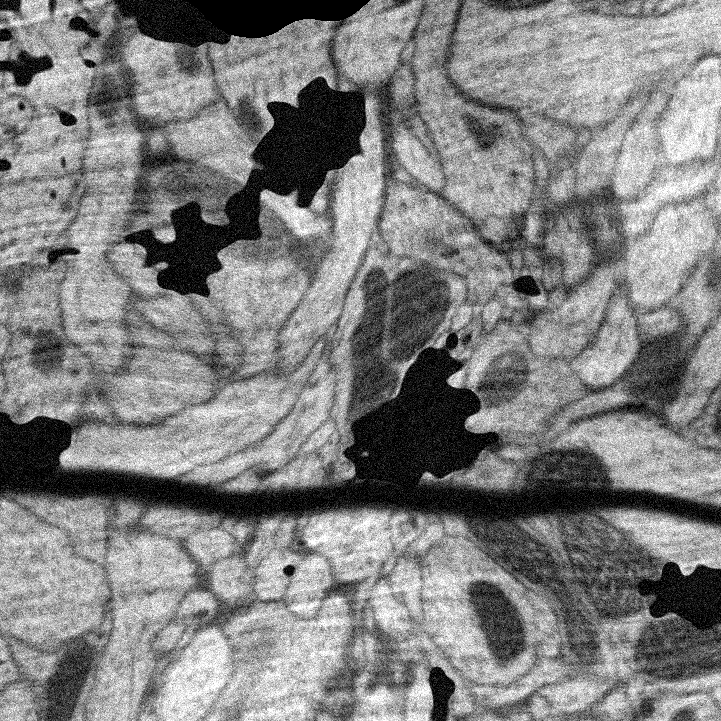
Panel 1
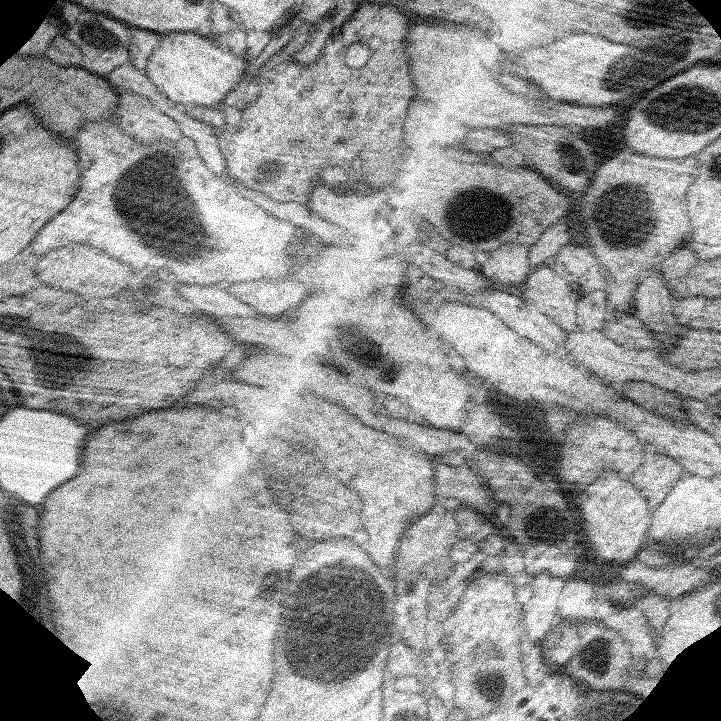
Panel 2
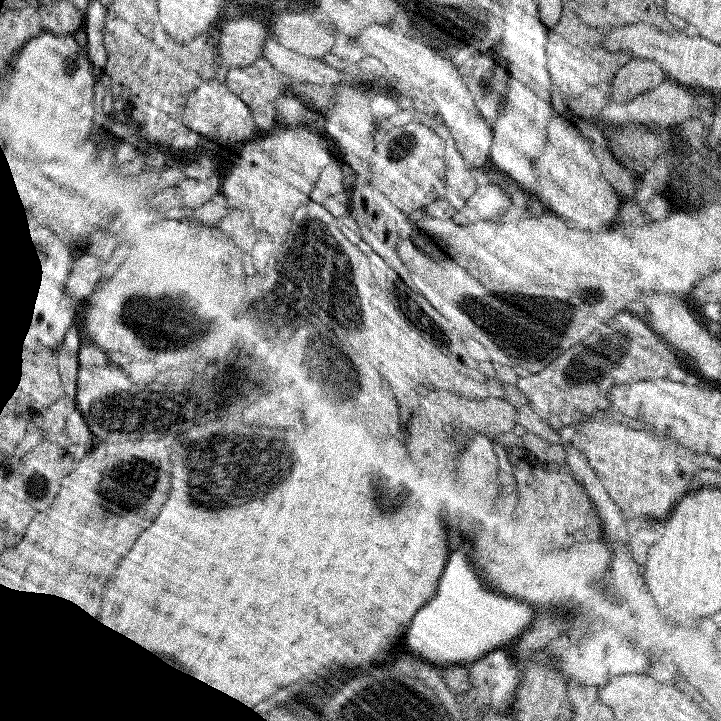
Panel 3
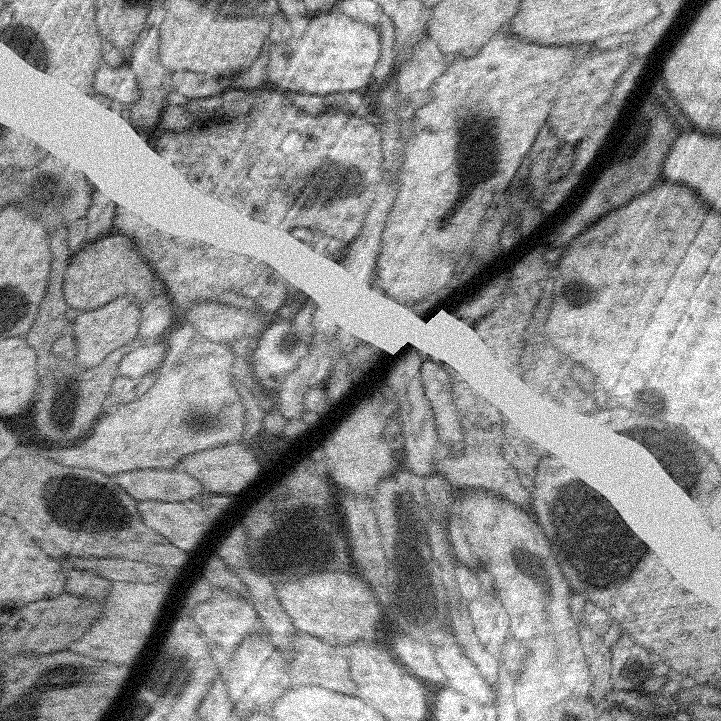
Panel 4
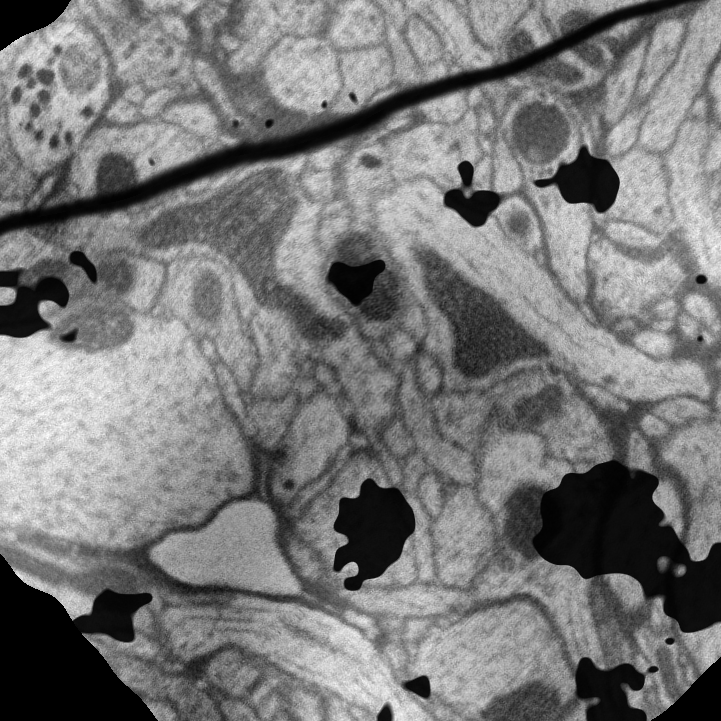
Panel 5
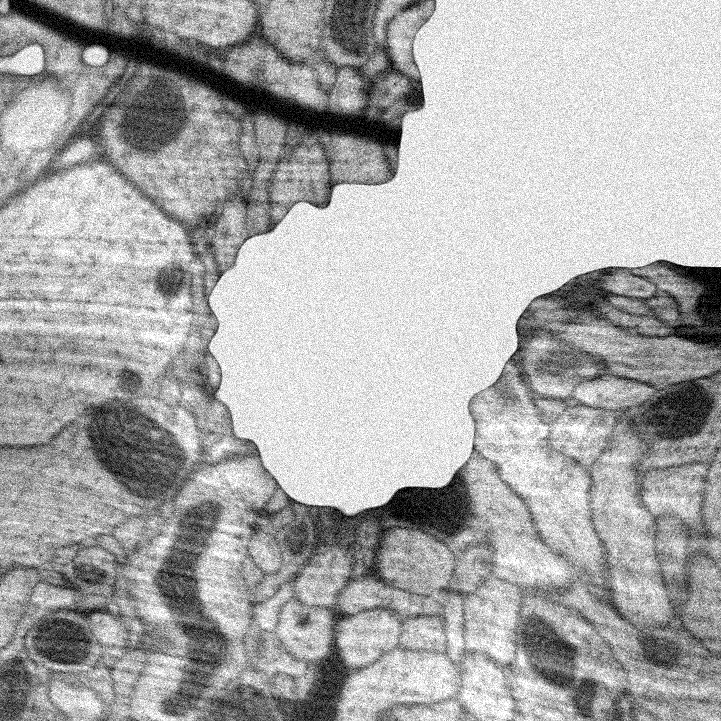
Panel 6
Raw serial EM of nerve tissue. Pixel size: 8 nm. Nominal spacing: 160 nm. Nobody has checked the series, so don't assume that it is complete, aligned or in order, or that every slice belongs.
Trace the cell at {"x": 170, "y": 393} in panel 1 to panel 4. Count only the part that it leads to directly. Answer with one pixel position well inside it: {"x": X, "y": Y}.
{"x": 105, "y": 270}

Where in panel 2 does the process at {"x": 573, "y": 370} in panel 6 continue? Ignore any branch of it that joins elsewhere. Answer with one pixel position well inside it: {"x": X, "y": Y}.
{"x": 509, "y": 265}

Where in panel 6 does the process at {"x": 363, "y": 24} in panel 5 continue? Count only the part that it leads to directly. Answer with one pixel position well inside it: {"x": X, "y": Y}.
{"x": 426, "y": 633}

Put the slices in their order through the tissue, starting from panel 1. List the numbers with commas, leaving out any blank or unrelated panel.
1, 3, 5, 2, 4, 6

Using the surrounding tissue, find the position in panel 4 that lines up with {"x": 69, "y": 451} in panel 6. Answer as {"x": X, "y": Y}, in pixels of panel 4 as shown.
{"x": 708, "y": 484}

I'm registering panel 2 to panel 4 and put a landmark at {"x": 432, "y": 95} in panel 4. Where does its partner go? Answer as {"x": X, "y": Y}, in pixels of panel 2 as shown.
{"x": 168, "y": 159}

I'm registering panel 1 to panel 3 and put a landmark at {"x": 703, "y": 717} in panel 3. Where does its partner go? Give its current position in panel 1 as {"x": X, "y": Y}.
{"x": 705, "y": 15}

